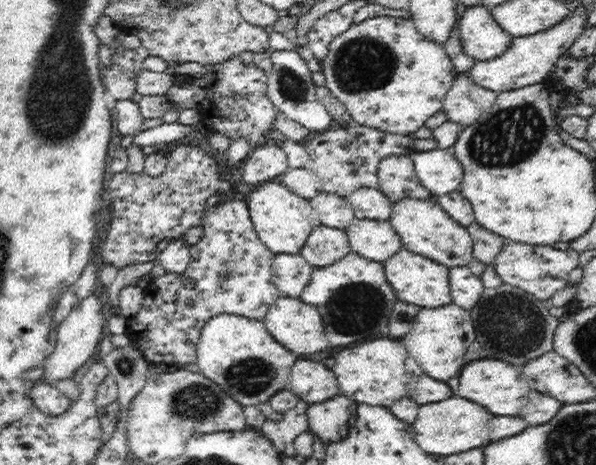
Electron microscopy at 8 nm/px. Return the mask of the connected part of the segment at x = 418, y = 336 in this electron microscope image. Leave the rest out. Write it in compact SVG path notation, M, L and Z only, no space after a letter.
M452 303L436 308L424 308L415 317L412 331L402 337L402 345L418 361L422 371L438 381L448 381L463 369L468 349L474 344L475 330L469 310Z

